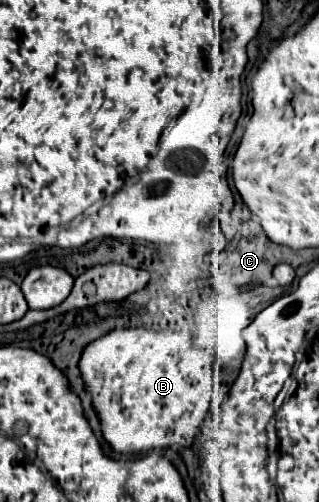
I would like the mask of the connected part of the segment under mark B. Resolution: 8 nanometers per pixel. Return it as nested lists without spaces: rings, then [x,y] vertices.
[[[114,328],[82,350],[78,368],[84,388],[90,394],[92,406],[98,414],[102,436],[112,446],[112,450],[120,454],[148,454],[156,448],[170,448],[174,444],[184,448],[192,446],[216,394],[214,356],[194,348],[192,336],[178,328]]]

